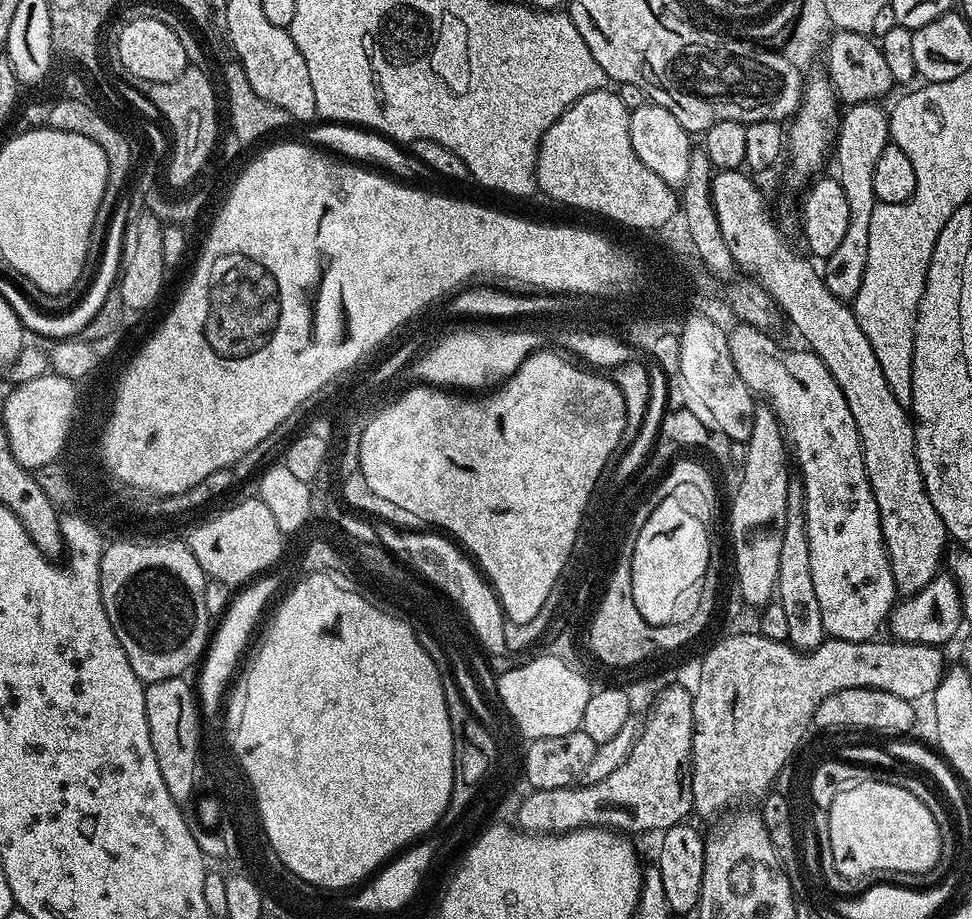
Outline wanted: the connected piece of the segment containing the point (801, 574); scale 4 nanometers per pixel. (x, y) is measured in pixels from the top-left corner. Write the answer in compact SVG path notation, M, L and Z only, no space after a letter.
M789 479L786 530L782 530L782 550L778 554L778 578L774 596L786 613L786 623L790 626L787 643L802 652L809 652L826 639L826 633L822 626L822 610L818 607L818 594L814 594L814 574L810 574L810 542L808 522L804 518L805 507L805 481Z

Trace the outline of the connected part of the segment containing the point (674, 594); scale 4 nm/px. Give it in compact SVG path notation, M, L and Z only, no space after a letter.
M679 499L663 500L646 519L643 532L638 534L633 552L633 602L638 613L650 624L670 623L675 602L701 583L699 580L708 568L712 548L708 545L708 532L699 518Z

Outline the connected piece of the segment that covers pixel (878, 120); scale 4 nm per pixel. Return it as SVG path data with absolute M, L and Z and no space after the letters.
M873 101L851 105L841 115L840 125L836 129L834 178L842 186L842 194L846 194L850 222L834 254L823 257L822 275L830 294L845 302L852 301L858 294L858 286L862 286L862 274L866 274L866 257L870 251L870 217L878 202L874 194L874 165L878 163L882 150L886 150L890 143L887 111L880 107L879 103Z

